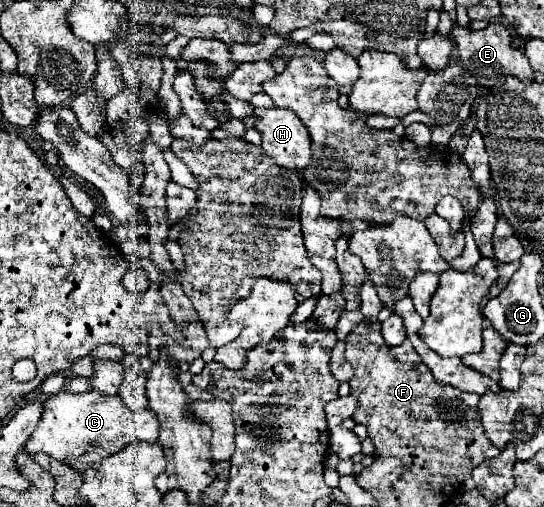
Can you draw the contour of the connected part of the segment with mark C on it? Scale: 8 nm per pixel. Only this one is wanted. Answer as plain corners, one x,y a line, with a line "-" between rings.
60,391
46,401
46,409
42,413
40,425
32,433
26,451
30,455
44,451
62,463
70,463
70,467
84,473
92,463
120,451
124,445
134,441
154,443
158,439
158,417
150,409
130,411
118,395
102,395
98,391
88,393
66,393

